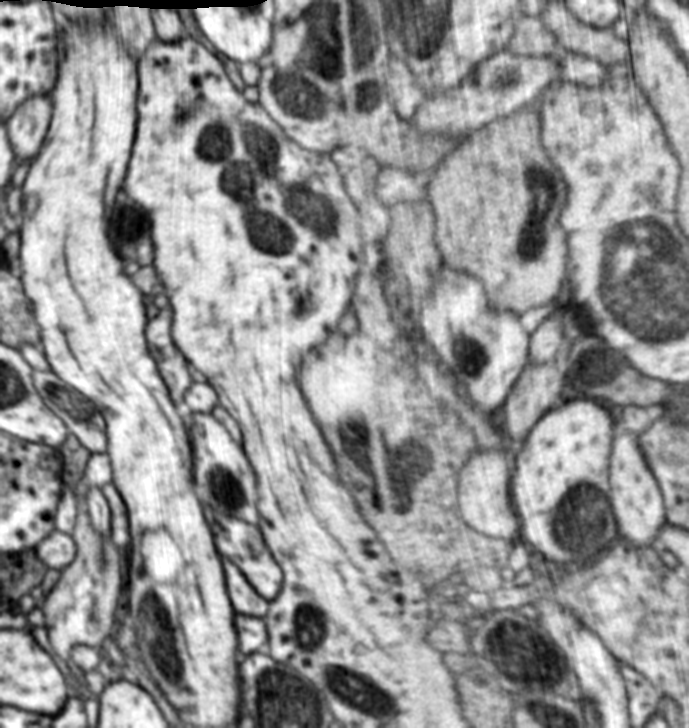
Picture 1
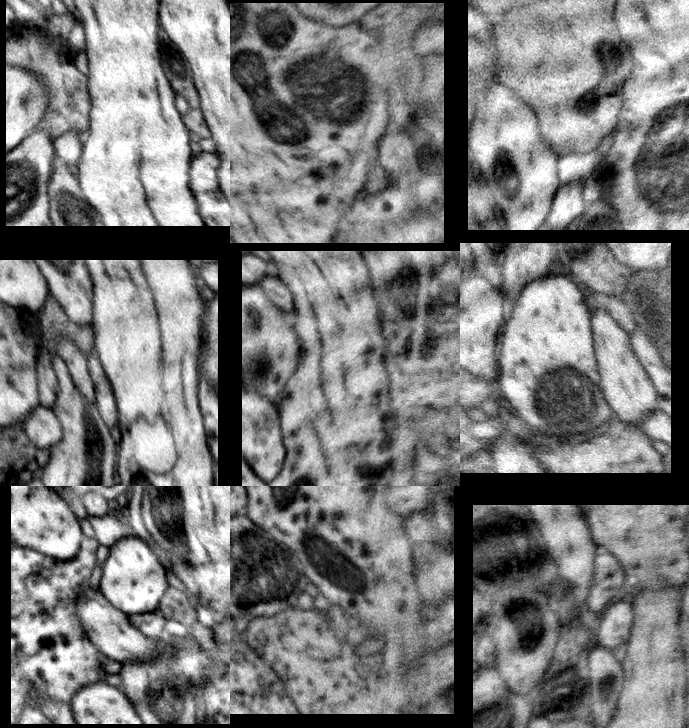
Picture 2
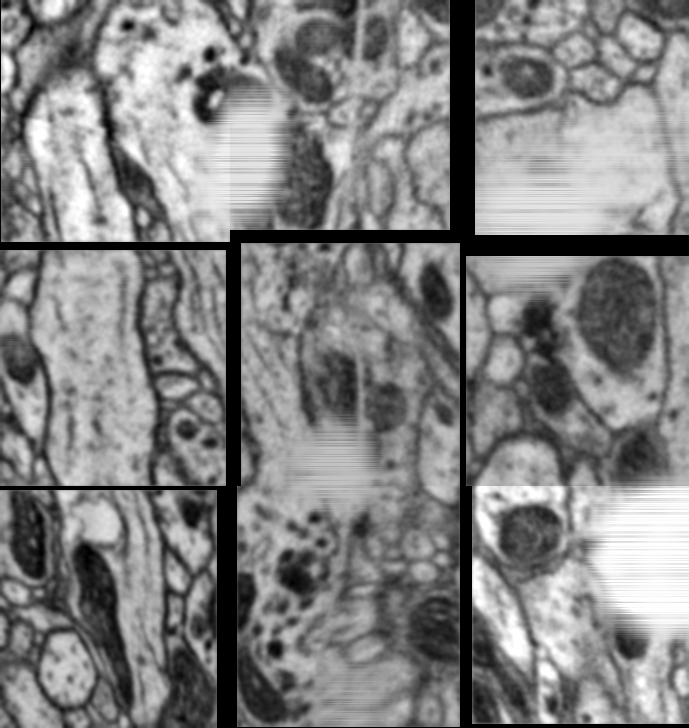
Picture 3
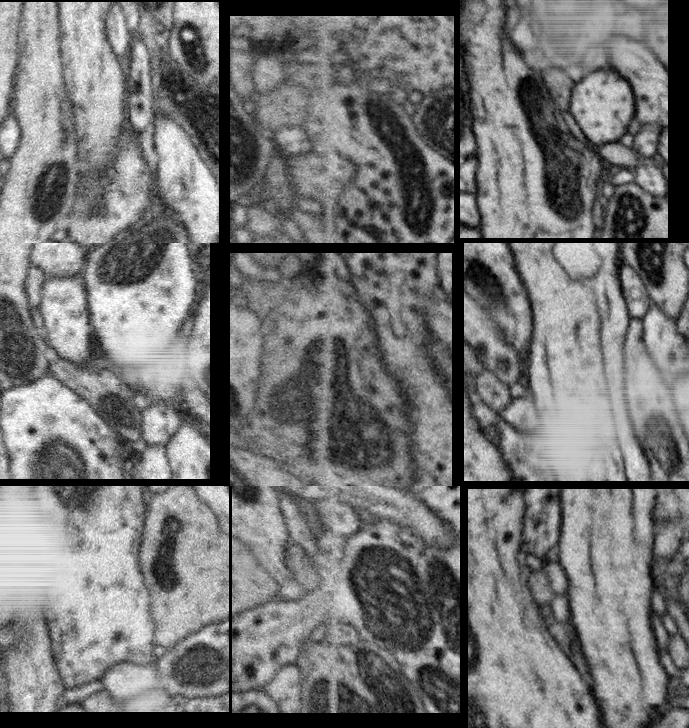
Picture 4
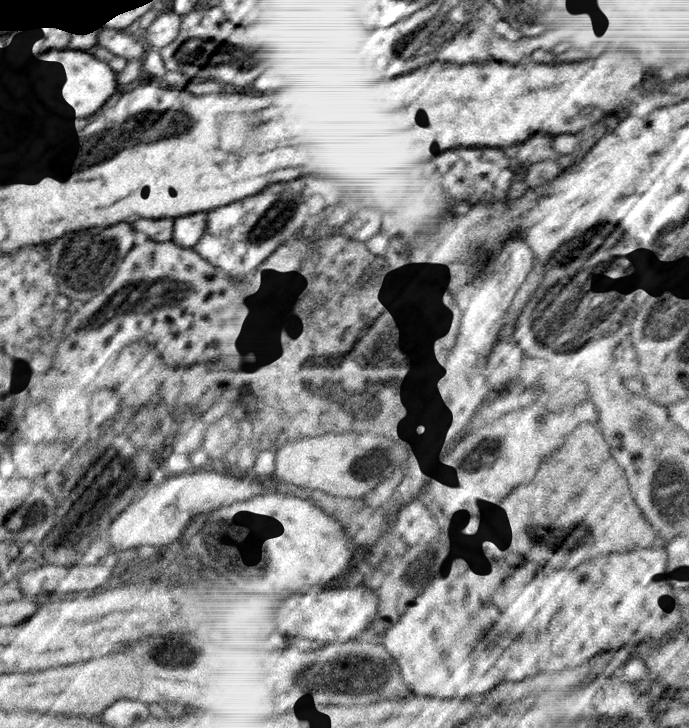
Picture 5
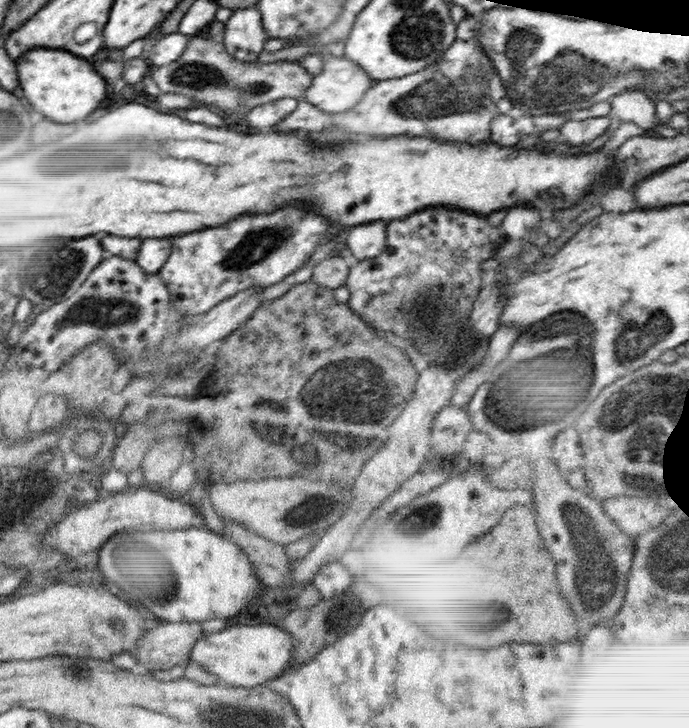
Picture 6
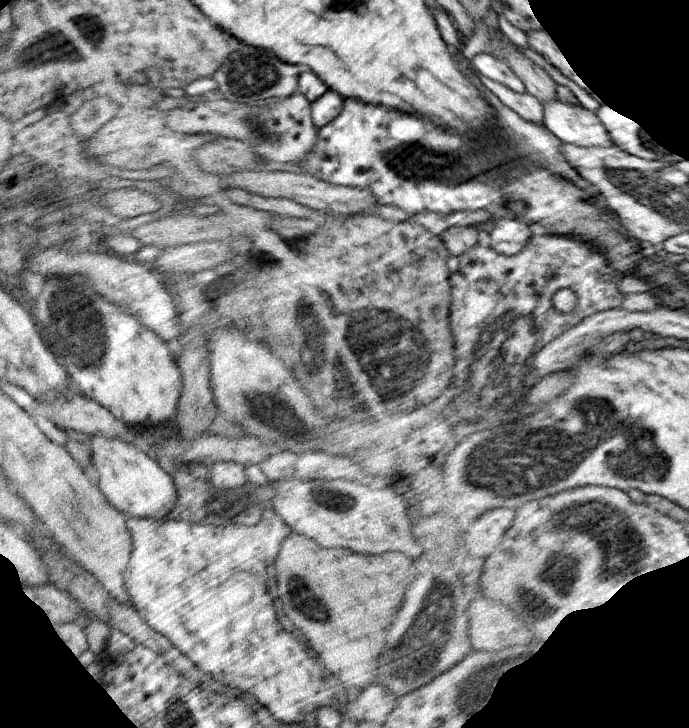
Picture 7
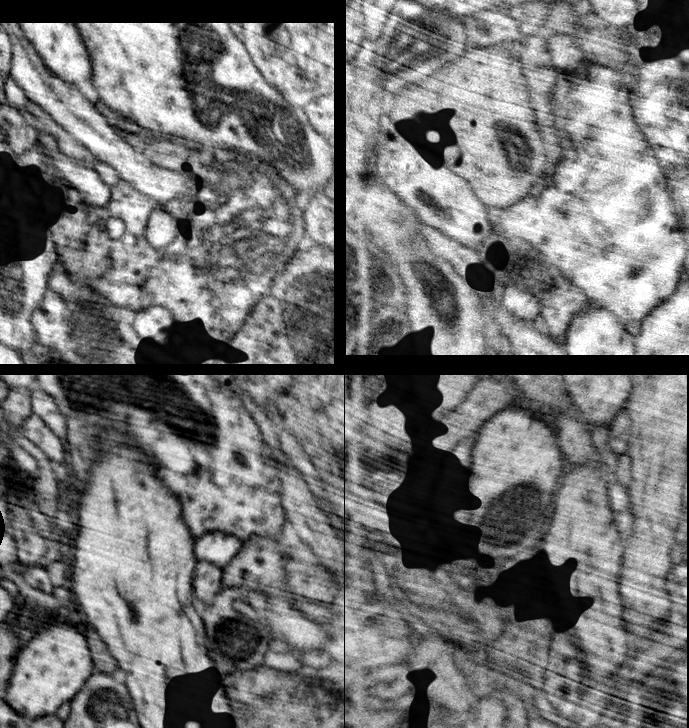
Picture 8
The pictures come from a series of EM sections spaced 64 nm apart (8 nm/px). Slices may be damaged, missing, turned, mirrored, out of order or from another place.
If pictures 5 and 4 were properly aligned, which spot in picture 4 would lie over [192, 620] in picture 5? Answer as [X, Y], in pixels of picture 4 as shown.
[79, 213]

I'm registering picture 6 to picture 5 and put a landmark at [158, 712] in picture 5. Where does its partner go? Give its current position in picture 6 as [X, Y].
[52, 725]

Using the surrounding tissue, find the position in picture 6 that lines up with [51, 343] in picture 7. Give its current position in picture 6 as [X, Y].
[130, 596]

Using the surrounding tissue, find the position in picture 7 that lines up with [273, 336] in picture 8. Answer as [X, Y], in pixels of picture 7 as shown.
[417, 310]

